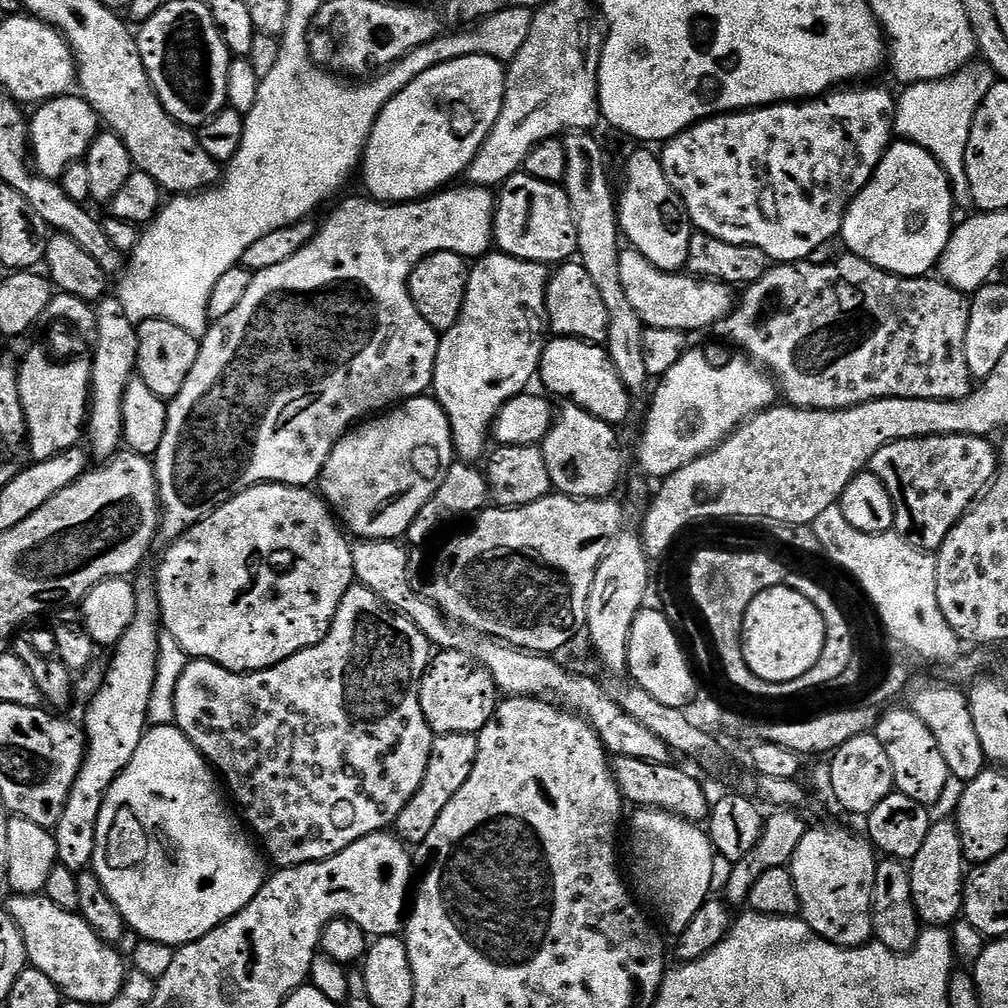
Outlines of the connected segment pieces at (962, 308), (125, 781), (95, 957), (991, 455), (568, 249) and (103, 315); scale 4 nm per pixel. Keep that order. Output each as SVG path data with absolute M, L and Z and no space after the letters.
M844 254L841 260L833 264L812 264L816 262L797 262L795 264L777 263L769 267L768 273L753 284L747 285L739 293L738 303L731 313L718 324L718 331L732 340L749 357L755 358L774 377L779 391L789 405L794 408L817 408L834 412L838 408L853 408L871 400L882 398L930 398L931 400L961 400L970 395L974 381L964 353L964 339L970 322L970 300L965 293L951 288L939 278L921 278L918 276L896 276L892 272L883 272L878 266L866 262L851 254Z
M158 724L149 727L144 733L142 742L138 742L138 750L134 750L134 758L130 758L126 770L122 770L122 774L118 774L116 781L108 788L106 798L102 802L102 810L98 814L98 830L96 831L91 871L95 872L96 877L102 882L106 894L110 894L110 902L114 902L114 906L118 906L125 925L131 931L133 928L140 940L173 946L183 946L194 942L213 932L219 924L229 920L231 916L237 916L264 885L266 879L265 857L262 855L261 849L254 843L253 837L246 831L245 825L239 819L236 821L232 817L232 812L228 809L229 801L226 796L226 801L224 801L223 795L225 796L225 793L222 791L221 781L212 765L208 763L208 759L196 749L194 742L190 742L190 738L186 738L183 730L177 728L175 724Z
M12 894L9 897L6 907L22 934L28 964L42 970L42 974L46 974L46 978L58 986L61 997L68 999L69 996L80 1004L106 1006L118 996L126 975L125 957L123 960L113 945L100 940L79 912L62 910L62 906L54 906L54 902L43 894Z
M927 436L913 440L896 440L882 446L874 454L870 465L876 477L886 486L896 511L895 531L906 537L916 548L932 554L946 542L946 534L968 513L969 508L984 495L996 478L998 448L991 439L983 436Z
M517 174L508 179L505 184L499 185L498 195L496 196L494 244L499 251L505 252L507 256L535 264L559 266L571 261L577 255L578 226L567 192L560 184L542 182L527 174Z
M109 294L95 305L98 322L98 338L94 345L96 353L90 356L91 397L87 413L86 442L97 461L107 462L121 451L124 439L122 402L129 380L133 379L138 358L138 324L129 318L122 302Z

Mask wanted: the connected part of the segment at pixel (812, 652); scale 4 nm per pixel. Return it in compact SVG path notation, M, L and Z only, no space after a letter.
M771 586L762 594L758 594L754 602L750 602L744 619L743 667L758 674L758 678L775 684L794 682L794 678L802 678L802 674L809 672L818 662L818 658L822 658L822 646L826 646L826 622L822 622L822 614L818 606L814 606L810 598L802 598L798 590Z

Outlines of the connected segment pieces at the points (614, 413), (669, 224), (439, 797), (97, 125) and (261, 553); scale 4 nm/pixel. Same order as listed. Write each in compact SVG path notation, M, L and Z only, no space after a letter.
M569 336L549 339L544 345L544 353L540 355L538 380L554 395L565 396L568 399L565 401L577 408L586 409L607 424L621 426L620 424L627 422L628 415L632 412L633 397L628 387L618 378L607 347L590 344L586 340L575 340Z
M640 146L628 156L628 181L618 196L618 215L623 239L660 271L679 273L687 269L692 219L680 195L670 186L659 155Z
M446 734L445 736L437 735L432 741L432 749L430 750L430 762L426 766L426 778L422 778L422 786L418 786L418 790L414 794L414 798L410 798L410 802L406 802L399 814L396 816L394 825L395 835L409 845L419 845L430 834L430 830L434 830L434 822L438 822L442 810L446 810L446 802L450 802L450 798L454 798L454 794L458 794L458 790L462 790L462 786L466 786L466 778L470 778L470 770L474 770L474 762L478 758L478 742L473 734Z
M80 94L56 96L43 101L33 112L36 113L30 116L30 156L35 171L47 180L59 181L65 168L87 157L96 133L101 131L102 121Z
M255 484L253 488L247 488L234 498L230 498L230 502L218 506L218 510L210 513L205 520L198 521L180 535L180 539L167 545L168 549L165 550L154 577L156 597L160 603L160 619L163 631L174 634L178 646L186 650L189 658L209 660L231 672L261 672L263 668L273 668L275 664L280 664L286 658L322 642L322 638L328 636L330 626L338 614L338 606L346 590L352 588L356 571L352 544L345 529L338 523L323 495L312 491L311 487L296 488L292 484Z

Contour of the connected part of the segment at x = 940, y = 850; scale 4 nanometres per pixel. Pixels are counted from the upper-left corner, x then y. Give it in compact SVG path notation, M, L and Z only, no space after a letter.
M933 819L918 854L910 862L910 894L914 898L916 912L928 926L948 926L964 907L964 877L966 861L962 850L962 838L955 819Z

